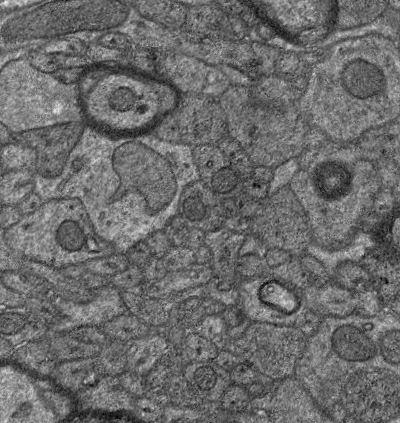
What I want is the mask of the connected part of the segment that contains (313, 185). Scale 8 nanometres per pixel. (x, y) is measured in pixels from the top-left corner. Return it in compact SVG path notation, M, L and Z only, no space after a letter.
M357 160L350 168L340 166L348 177L348 193L342 197L327 197L319 189L322 174L299 169L288 186L292 189L310 221L312 242L327 249L340 249L349 244L357 231L359 219L373 210L375 196L382 189L374 161Z

